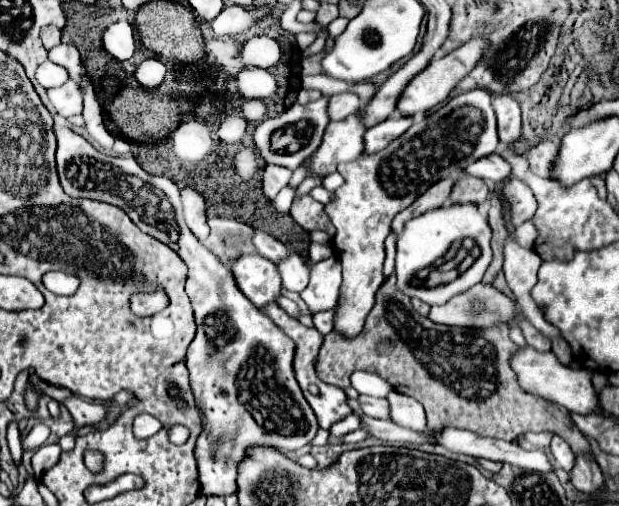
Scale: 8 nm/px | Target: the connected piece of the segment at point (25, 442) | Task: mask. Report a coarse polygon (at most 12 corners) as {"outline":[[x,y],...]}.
{"outline":[[36,424],[22,440],[23,452],[45,443],[50,429]]}

